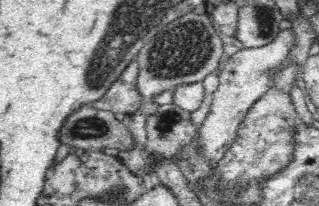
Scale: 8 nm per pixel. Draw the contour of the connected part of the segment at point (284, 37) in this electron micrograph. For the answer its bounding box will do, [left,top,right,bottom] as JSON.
[196,29,293,165]

